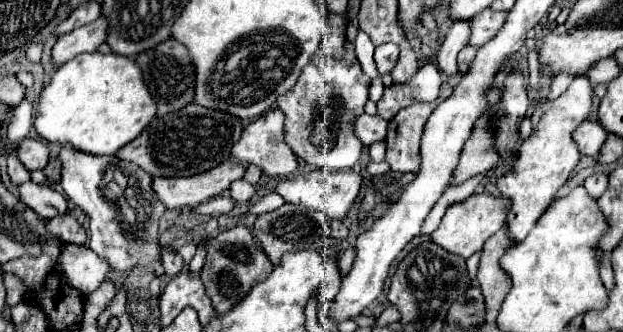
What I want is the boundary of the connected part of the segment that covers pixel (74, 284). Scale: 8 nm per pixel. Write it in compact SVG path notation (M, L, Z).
M65 245L55 269L63 275L63 281L71 289L85 297L91 295L107 277L105 261L87 245Z

